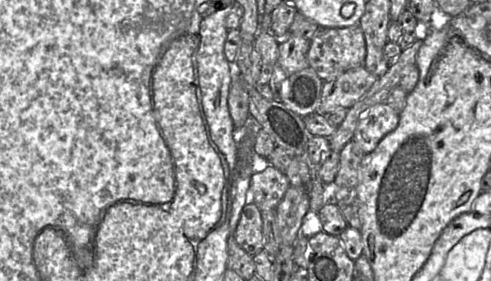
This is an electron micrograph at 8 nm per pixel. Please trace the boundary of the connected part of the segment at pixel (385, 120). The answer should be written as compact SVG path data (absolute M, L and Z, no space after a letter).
M386 102L373 105L361 114L353 140L364 154L369 154L385 135L396 129L398 122L399 113Z

